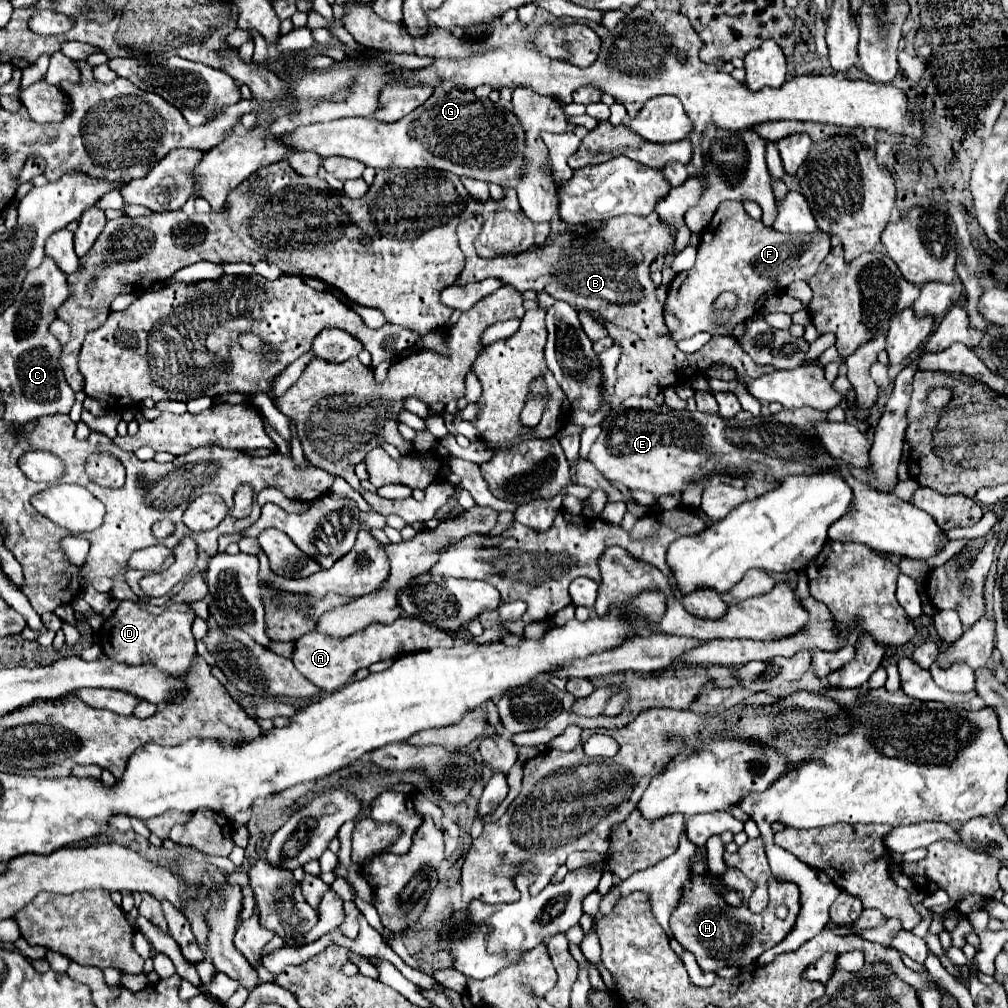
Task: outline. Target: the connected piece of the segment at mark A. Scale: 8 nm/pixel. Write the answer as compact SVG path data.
M399 618L393 624L373 622L365 630L359 630L347 638L331 638L327 634L309 632L295 642L295 650L293 650L291 660L293 660L295 668L307 680L311 680L315 686L319 686L325 692L335 692L343 684L347 684L357 670L369 668L373 662L395 660L403 652L405 654L423 652L423 650L431 650L437 646L451 648L453 636L449 632L439 630L437 626L429 626L427 622L423 622L419 618Z

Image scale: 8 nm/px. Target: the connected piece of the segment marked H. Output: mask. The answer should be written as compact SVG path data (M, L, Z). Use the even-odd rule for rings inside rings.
M727 868L727 872L721 876L721 882L727 888L733 888L737 892L743 892L745 900L743 906L733 908L723 902L721 894L711 886L709 876L693 876L689 886L683 892L681 904L675 908L671 916L671 932L673 938L695 956L697 964L705 972L717 972L727 966L749 966L753 964L765 950L779 944L795 926L797 914L799 914L799 886L793 882L777 882L771 878L771 896L769 906L761 914L753 914L747 908L747 900L755 890L755 882L751 882L741 870ZM777 906L787 906L789 914L785 920L779 920L775 916Z

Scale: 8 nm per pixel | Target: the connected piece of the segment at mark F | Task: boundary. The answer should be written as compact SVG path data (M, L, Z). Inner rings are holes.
M721 202L711 224L701 232L697 264L687 272L677 274L669 286L667 308L681 318L681 328L671 338L679 342L699 332L709 332L711 336L731 336L737 324L749 320L761 310L765 298L777 294L777 290L785 292L785 288L795 280L809 282L829 250L831 242L823 232L807 236L781 234L763 226L763 222L753 220L743 210L741 202ZM721 292L735 292L739 296L739 306L735 314L727 318L727 326L723 326L723 330L715 328L711 310L713 300Z

